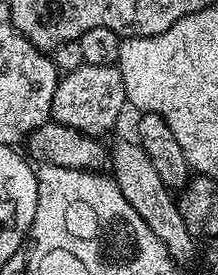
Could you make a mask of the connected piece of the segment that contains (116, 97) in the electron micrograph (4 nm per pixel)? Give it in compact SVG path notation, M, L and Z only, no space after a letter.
M83 64L80 70L67 72L59 79L56 86L56 94L52 98L50 115L53 123L70 126L72 130L78 130L85 136L102 138L105 137L105 132L117 122L118 115L122 112L122 107L127 107L127 104L124 78L116 66L88 66Z

